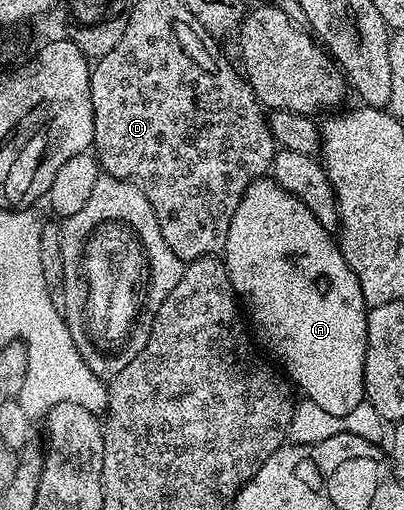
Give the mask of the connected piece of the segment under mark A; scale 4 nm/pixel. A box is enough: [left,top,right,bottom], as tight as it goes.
[225,177,367,415]

